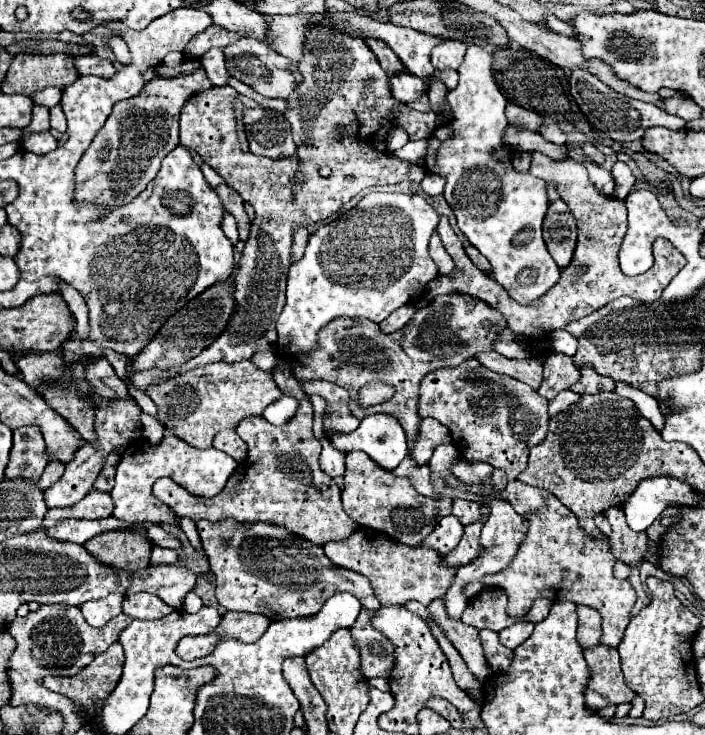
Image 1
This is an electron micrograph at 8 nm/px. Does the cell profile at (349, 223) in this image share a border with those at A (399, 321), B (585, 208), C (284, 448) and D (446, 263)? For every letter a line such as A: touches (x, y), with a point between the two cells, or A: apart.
A: touches (397, 308)
B: touches (430, 282)
C: touches (285, 357)
D: touches (429, 253)

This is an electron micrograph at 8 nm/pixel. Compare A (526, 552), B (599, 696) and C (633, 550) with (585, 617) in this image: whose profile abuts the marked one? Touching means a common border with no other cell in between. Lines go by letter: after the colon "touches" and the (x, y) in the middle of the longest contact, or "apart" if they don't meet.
A: touches (600, 618)
B: touches (590, 646)
C: apart

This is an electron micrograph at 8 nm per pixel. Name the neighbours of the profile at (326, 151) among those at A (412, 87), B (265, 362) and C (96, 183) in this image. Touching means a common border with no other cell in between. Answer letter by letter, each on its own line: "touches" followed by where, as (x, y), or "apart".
A: touches (393, 96)
B: touches (260, 351)
C: touches (183, 107)

